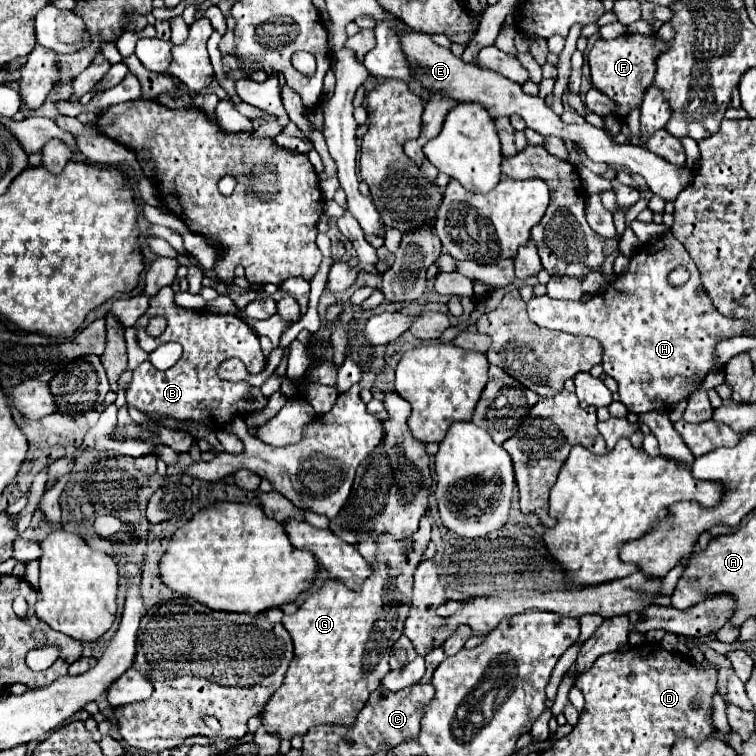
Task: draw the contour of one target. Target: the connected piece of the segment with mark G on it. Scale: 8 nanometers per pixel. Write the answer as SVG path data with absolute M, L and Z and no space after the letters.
M424 517L418 533L408 541L380 535L374 561L368 561L372 573L364 579L358 593L346 589L342 581L326 579L294 615L282 619L294 641L294 659L282 687L262 711L262 723L268 733L292 739L322 723L352 725L368 695L390 671L388 659L410 613L412 579L430 543L430 527L432 521Z

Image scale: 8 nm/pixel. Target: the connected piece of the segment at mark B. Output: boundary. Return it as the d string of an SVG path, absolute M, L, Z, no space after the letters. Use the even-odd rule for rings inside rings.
M164 287L152 297L148 311L136 321L138 343L146 353L152 353L158 345L176 341L184 347L184 353L178 359L178 363L166 371L158 371L150 361L144 361L142 365L138 365L134 369L132 383L126 391L126 403L130 407L136 407L148 413L150 417L166 415L182 421L204 421L206 427L212 431L220 431L224 423L232 421L238 415L260 411L266 405L266 397L262 395L260 389L250 387L246 381L232 383L232 381L220 379L218 375L220 363L230 357L240 359L246 365L248 373L260 373L264 369L266 361L260 351L258 335L254 333L254 329L236 315L212 315L204 311L182 309L174 305L172 297L174 297L172 287ZM152 317L164 317L168 323L164 333L158 337L150 337L146 333L148 321ZM246 393L250 393L254 399L250 401L244 399Z

